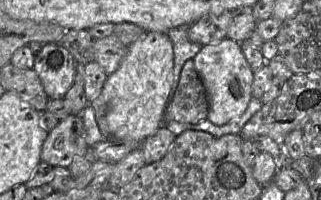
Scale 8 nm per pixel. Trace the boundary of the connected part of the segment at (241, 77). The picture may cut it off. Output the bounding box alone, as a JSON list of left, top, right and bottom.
[192,38,254,125]

